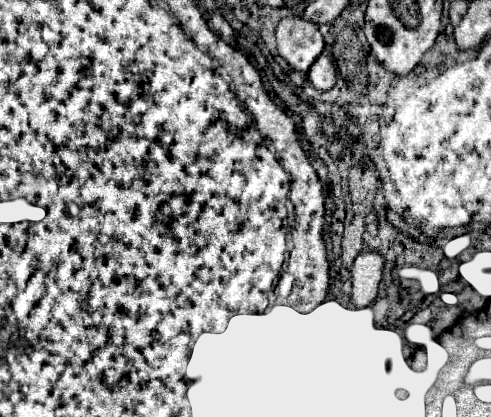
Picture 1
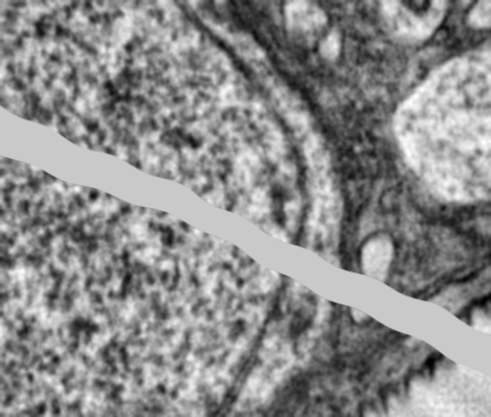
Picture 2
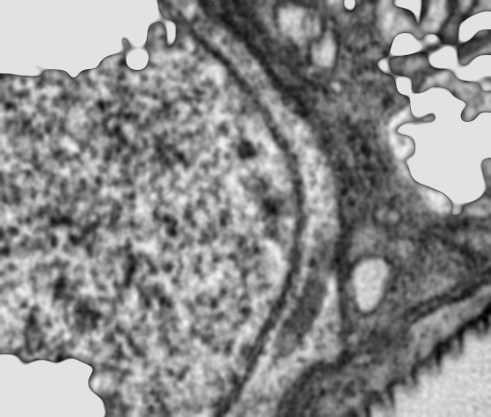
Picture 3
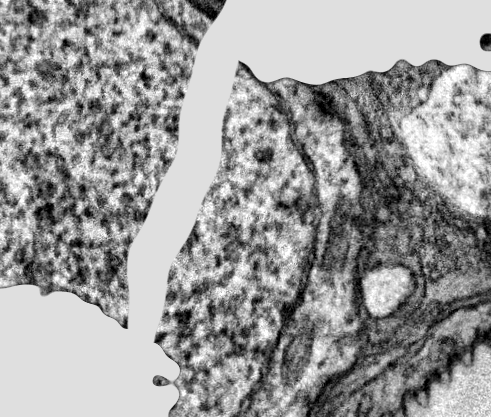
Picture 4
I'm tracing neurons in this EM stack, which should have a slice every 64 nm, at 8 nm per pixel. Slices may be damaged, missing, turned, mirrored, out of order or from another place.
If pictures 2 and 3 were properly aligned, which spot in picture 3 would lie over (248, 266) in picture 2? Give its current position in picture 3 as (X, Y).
(253, 255)

